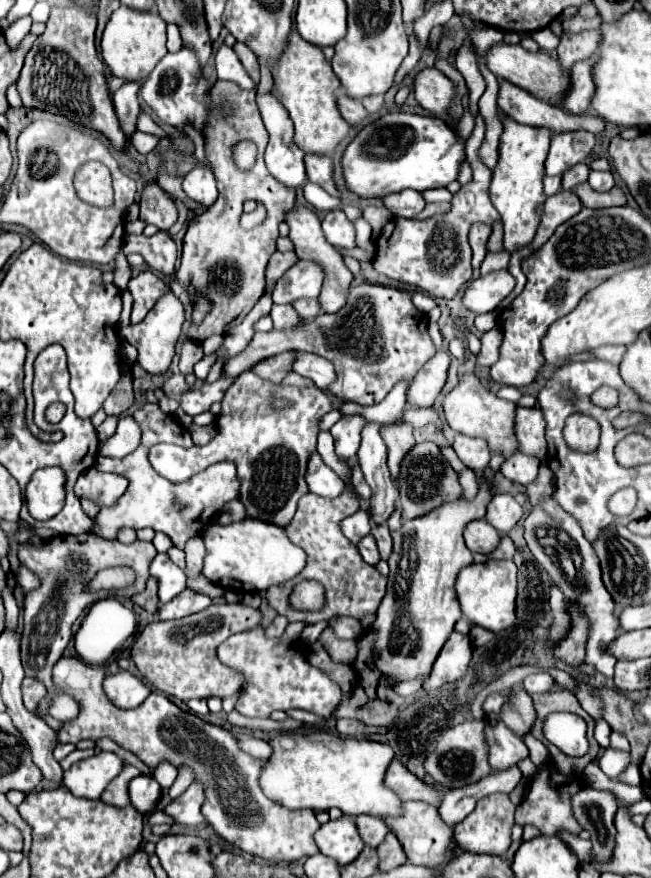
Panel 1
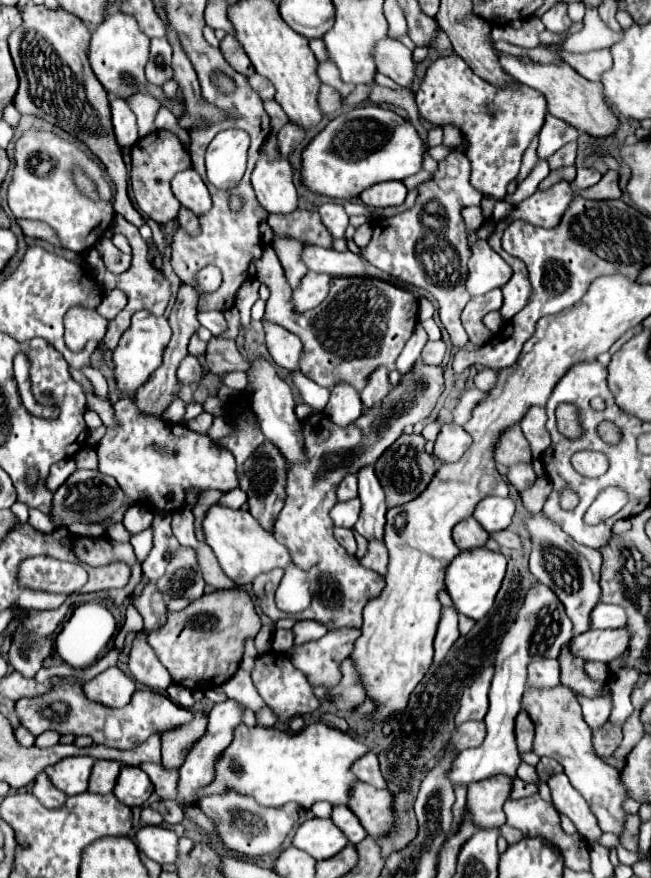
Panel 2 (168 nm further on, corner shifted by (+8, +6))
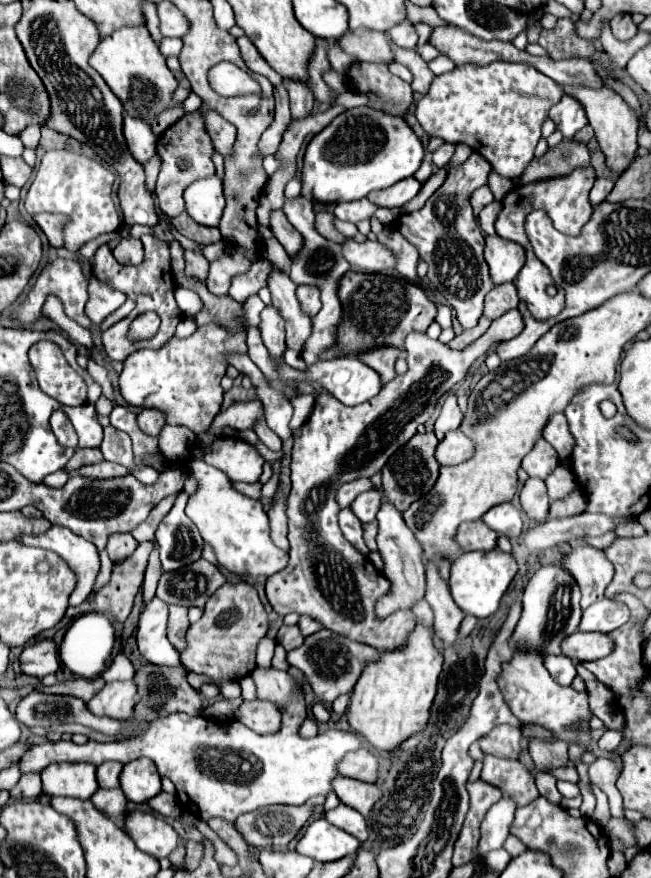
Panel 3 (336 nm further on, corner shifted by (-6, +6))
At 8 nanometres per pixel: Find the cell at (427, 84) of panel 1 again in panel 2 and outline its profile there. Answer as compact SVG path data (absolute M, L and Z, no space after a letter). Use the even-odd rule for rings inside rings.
M379 40L371 54L381 74L389 76L399 86L407 86L407 82L413 82L415 62L411 60L411 50L407 50L399 40Z

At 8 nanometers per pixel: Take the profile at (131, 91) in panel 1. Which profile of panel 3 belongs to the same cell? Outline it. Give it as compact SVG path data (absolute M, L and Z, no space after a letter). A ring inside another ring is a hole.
M125 116L123 132L125 132L127 146L129 146L129 150L131 150L131 154L135 156L137 162L145 164L149 158L155 156L157 134L153 132L153 128L145 120Z

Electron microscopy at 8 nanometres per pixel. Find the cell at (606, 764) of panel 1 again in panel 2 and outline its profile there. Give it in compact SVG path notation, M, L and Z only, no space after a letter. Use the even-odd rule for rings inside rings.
M605 722L601 728L593 730L593 746L599 756L611 756L621 744L621 740L623 740L621 728L613 726L611 722Z

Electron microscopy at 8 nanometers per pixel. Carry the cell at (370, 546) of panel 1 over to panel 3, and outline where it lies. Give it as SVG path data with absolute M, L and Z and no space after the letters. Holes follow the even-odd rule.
M345 508L345 510L339 512L339 524L341 524L341 530L343 530L345 538L347 538L363 556L367 556L367 554L369 554L369 548L365 546L365 540L363 540L363 528L361 528L359 520L355 520L355 516L351 514L349 508Z

